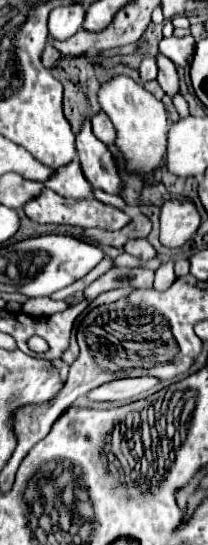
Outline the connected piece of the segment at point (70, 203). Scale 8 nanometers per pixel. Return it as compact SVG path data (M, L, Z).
M44 189L38 197L30 199L24 205L24 213L28 219L36 221L36 223L56 223L56 225L76 225L76 227L98 227L98 229L106 229L106 231L116 231L122 229L130 223L130 217L120 211L114 209L110 205L104 205L96 199L82 199L82 201L74 201L74 199L62 199L60 195L56 195L50 189Z

